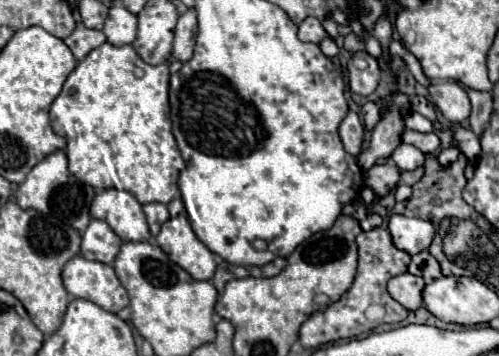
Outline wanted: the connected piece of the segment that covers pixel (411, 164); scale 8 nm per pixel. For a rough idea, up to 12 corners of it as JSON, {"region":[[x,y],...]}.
{"region":[[398,145],[392,161],[402,171],[422,167],[426,155],[414,145]]}

